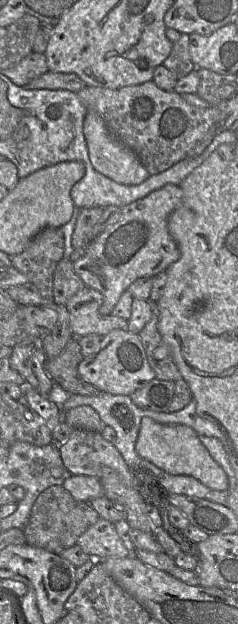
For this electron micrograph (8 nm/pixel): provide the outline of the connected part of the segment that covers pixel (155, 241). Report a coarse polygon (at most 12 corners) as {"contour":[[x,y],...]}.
{"contour":[[179,185],[121,207],[73,269],[112,313],[136,279],[180,258]]}

